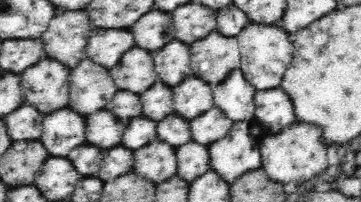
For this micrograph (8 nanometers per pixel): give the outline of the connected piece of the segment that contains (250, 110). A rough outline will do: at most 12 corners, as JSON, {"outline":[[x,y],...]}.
{"outline":[[240,68],[212,84],[216,107],[234,123],[255,116],[255,88]]}

